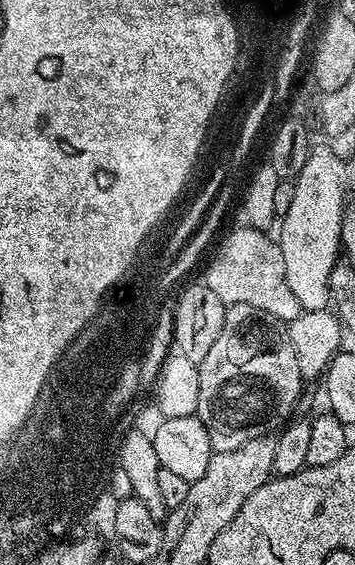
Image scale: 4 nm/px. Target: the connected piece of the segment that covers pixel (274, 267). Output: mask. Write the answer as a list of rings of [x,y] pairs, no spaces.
[[[241,224],[237,230],[230,231],[224,239],[222,238],[219,239],[220,247],[219,242],[215,247],[216,255],[207,259],[208,271],[202,278],[203,285],[208,286],[210,292],[214,292],[214,296],[218,296],[218,300],[224,302],[225,307],[250,304],[250,308],[262,308],[262,312],[270,312],[270,316],[274,316],[279,322],[287,324],[294,321],[301,308],[294,292],[290,292],[290,284],[286,284],[286,260],[282,260],[279,241],[271,233],[256,230],[247,224]]]

